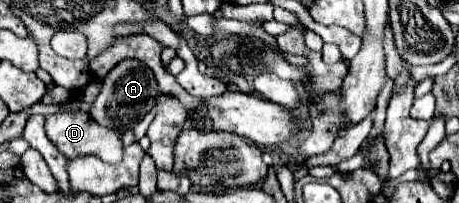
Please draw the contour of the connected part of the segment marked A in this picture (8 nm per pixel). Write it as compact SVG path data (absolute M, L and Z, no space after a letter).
M123 60L115 68L111 68L111 72L103 78L101 92L93 102L89 114L93 120L97 120L97 124L115 128L115 132L123 134L127 130L133 130L135 124L153 108L155 96L157 96L155 74L141 60Z

